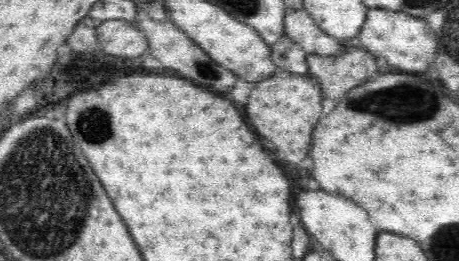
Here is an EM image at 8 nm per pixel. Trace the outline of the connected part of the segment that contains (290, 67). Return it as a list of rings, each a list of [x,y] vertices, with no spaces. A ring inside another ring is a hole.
[[[281,36],[270,48],[271,59],[278,69],[297,75],[309,74],[306,51],[289,36]]]

